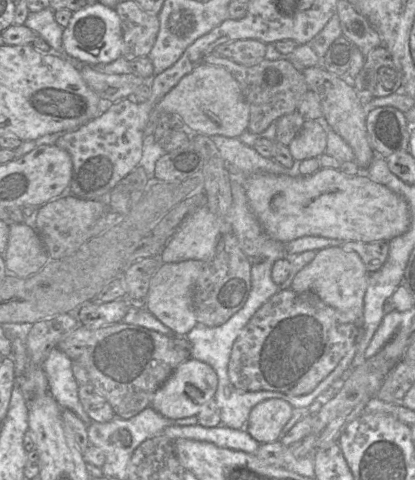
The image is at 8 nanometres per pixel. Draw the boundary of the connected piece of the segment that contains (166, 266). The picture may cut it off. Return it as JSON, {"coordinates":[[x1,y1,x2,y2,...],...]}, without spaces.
{"coordinates":[[202,260,163,263,150,280,145,308,177,335,186,336,198,323,193,310,192,294,204,265]]}

